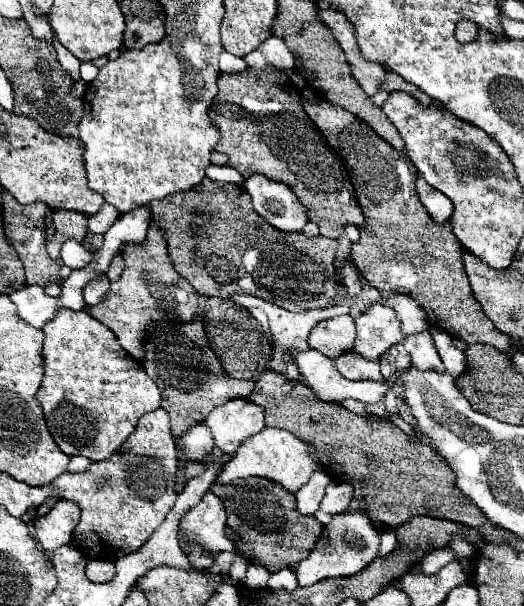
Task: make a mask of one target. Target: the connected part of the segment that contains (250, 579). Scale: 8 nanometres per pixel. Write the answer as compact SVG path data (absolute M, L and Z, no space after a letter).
M248 565L244 585L250 587L250 589L262 589L262 587L266 587L268 577L270 577L270 573L264 567L260 567L260 565Z

